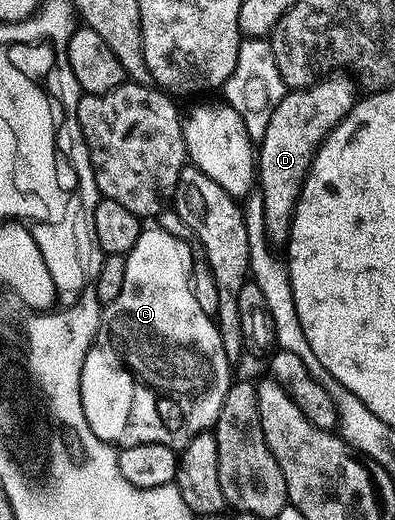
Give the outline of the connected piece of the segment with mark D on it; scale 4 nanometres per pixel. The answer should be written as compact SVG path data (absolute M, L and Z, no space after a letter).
M344 76L333 78L336 79L286 93L270 113L266 134L257 147L256 182L260 190L262 186L262 226L266 229L267 240L274 246L285 247L289 243L294 210L310 174L310 165L317 157L319 147L346 118L356 101L353 83Z

